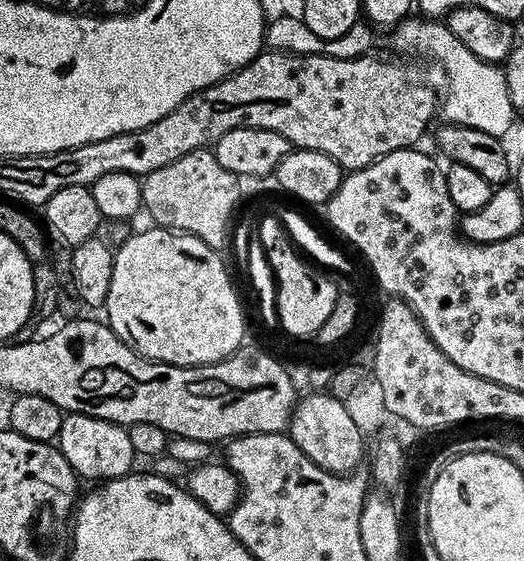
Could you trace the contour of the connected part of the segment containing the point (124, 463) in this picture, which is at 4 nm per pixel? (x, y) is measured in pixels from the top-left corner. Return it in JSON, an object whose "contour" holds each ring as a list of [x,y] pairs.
{"contour":[[[66,414],[63,417],[56,445],[62,451],[64,460],[68,460],[68,464],[82,480],[124,478],[130,473],[135,454],[127,427],[83,414]]]}

